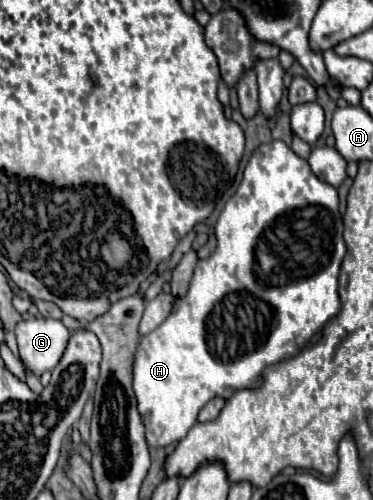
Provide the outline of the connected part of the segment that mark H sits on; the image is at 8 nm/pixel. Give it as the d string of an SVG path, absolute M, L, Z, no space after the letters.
M271 141L271 143L259 145L251 153L247 167L243 171L241 185L237 187L235 195L225 203L225 207L215 223L215 233L217 233L217 247L207 259L197 261L187 295L177 299L175 311L155 331L151 331L149 335L145 335L141 339L141 349L137 351L137 359L133 365L133 389L135 389L137 403L139 403L139 413L145 421L145 437L147 437L149 447L165 447L165 445L181 441L187 435L187 431L197 423L199 409L205 403L209 403L213 397L227 399L235 391L261 387L263 371L269 365L277 365L277 363L287 361L287 359L295 357L297 353L301 353L305 349L305 343L317 331L321 331L321 327L325 327L329 323L329 319L333 319L341 309L341 301L339 301L339 293L337 293L337 277L339 277L341 261L347 253L347 245L343 241L343 221L339 215L337 189L331 187L329 183L317 179L315 173L309 169L309 163L305 159L297 157L283 141Z

